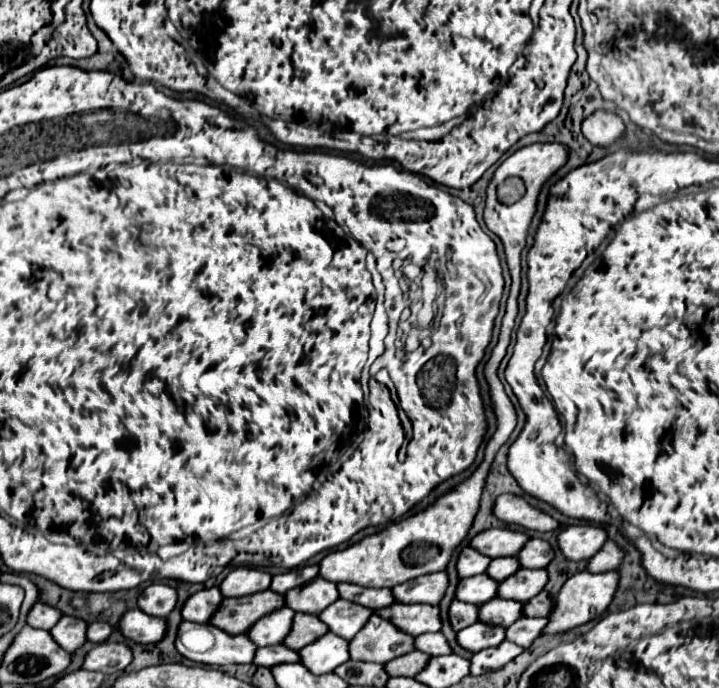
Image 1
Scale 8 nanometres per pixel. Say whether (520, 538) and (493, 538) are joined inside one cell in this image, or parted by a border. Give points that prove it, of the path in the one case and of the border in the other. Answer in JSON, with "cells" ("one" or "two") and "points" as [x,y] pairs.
{"cells":"one","points":[[506,540]]}

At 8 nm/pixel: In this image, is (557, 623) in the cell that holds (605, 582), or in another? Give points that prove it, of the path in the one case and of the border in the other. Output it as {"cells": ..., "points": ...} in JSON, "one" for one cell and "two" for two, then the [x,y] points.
{"cells":"one","points":[[584,606]]}

